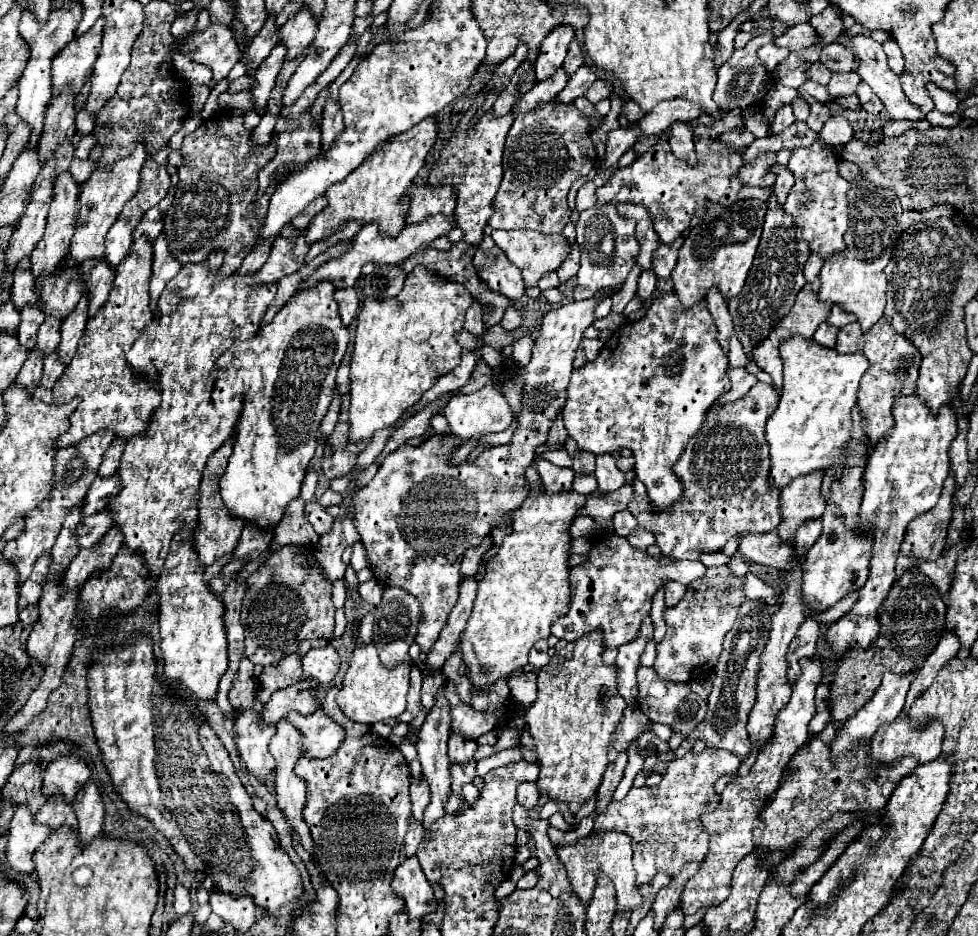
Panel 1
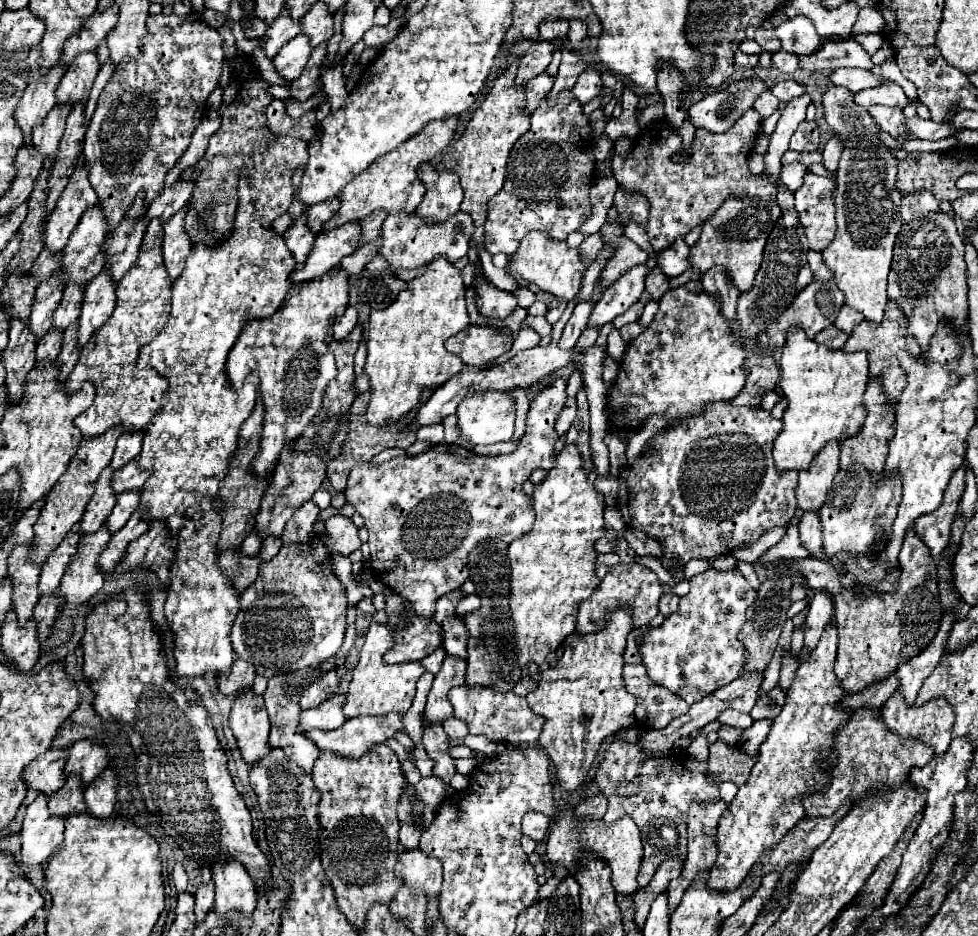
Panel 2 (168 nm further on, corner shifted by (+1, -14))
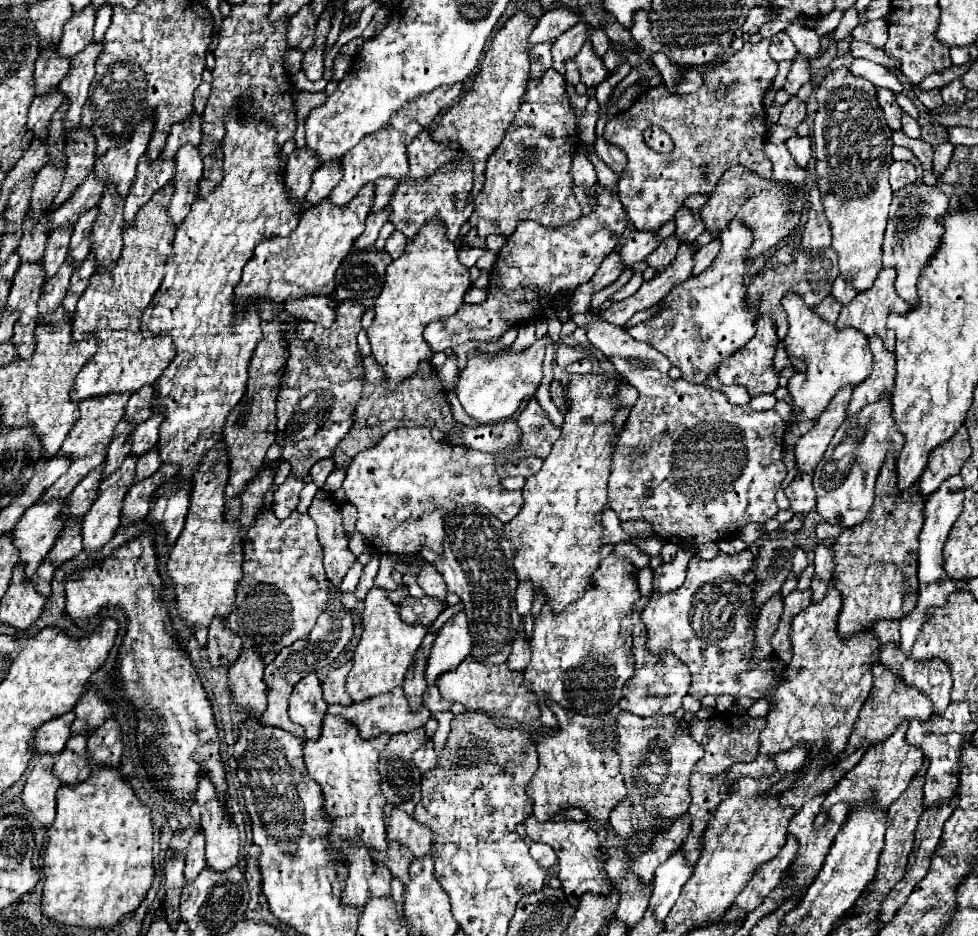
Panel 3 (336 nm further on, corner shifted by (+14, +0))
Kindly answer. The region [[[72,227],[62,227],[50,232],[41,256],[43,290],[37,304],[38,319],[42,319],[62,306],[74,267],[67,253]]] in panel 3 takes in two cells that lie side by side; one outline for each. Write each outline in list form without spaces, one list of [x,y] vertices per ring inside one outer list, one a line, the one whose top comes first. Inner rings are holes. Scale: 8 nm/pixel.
[[[62,227],[50,232],[39,266],[42,268],[43,282],[56,276],[57,270],[63,265],[65,258],[68,258],[67,253],[72,232],[72,227]]]
[[[65,258],[63,265],[57,270],[56,276],[43,282],[43,290],[37,304],[38,319],[42,319],[51,311],[55,311],[57,307],[62,306],[73,270],[70,258]]]

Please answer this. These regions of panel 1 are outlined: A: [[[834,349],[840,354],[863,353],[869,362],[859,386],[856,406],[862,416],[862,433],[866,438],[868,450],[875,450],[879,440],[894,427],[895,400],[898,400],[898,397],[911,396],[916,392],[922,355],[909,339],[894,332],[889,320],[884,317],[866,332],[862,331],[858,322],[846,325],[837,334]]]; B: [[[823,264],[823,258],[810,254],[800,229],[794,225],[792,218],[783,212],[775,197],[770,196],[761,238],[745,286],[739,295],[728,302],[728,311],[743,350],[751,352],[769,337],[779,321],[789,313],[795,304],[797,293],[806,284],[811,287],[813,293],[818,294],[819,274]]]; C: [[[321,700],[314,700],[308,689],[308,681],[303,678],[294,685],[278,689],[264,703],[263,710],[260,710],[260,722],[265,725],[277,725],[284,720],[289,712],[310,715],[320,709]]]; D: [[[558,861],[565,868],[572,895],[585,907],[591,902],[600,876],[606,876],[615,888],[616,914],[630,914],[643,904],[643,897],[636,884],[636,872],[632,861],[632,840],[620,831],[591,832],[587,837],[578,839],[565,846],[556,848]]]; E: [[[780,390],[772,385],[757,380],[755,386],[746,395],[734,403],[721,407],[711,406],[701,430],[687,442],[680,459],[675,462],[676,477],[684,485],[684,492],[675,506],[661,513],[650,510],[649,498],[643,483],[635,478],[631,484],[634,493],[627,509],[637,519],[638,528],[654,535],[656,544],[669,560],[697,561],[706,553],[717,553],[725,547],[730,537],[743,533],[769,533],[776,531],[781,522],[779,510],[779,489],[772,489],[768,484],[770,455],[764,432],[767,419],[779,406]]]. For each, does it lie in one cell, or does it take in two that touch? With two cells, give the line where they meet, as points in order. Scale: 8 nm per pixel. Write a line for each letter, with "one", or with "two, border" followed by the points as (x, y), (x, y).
A: one
B: two, border (810, 254), (801, 268), (806, 283)
C: one
D: one
E: one

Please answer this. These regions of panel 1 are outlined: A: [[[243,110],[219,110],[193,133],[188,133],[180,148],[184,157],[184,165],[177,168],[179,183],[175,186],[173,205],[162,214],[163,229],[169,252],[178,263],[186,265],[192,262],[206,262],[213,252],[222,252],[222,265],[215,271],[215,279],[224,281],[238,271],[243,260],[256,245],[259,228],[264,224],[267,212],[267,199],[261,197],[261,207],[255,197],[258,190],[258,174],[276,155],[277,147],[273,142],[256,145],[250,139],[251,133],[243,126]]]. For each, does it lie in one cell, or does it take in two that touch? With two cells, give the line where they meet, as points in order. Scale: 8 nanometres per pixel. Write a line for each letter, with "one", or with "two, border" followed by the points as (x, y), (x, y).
A: one

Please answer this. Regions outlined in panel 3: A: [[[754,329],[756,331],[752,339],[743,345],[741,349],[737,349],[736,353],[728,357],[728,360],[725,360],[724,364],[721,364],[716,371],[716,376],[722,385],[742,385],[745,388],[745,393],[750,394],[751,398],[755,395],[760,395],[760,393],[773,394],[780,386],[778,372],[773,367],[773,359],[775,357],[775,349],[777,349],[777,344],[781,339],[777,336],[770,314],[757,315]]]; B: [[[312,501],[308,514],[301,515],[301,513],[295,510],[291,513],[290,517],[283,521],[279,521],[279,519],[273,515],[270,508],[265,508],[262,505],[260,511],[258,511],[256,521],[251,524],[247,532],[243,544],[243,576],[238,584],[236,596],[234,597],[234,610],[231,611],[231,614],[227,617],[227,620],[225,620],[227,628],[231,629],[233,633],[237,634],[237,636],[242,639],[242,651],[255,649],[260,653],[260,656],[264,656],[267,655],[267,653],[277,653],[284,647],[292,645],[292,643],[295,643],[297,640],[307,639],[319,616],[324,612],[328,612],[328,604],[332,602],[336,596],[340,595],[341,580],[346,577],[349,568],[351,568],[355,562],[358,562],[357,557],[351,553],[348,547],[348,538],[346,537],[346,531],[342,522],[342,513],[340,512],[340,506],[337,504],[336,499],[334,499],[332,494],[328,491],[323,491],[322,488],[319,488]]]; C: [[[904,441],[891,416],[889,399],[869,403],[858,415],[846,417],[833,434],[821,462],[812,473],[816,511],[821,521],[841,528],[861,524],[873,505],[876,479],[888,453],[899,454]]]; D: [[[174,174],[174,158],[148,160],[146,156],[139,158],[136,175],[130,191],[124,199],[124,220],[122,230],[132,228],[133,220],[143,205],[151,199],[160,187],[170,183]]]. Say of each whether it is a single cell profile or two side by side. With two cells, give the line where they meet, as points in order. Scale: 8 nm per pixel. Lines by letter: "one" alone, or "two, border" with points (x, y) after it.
A: one
B: two, border (308, 513), (315, 523), (326, 577), (338, 591)
C: one
D: one

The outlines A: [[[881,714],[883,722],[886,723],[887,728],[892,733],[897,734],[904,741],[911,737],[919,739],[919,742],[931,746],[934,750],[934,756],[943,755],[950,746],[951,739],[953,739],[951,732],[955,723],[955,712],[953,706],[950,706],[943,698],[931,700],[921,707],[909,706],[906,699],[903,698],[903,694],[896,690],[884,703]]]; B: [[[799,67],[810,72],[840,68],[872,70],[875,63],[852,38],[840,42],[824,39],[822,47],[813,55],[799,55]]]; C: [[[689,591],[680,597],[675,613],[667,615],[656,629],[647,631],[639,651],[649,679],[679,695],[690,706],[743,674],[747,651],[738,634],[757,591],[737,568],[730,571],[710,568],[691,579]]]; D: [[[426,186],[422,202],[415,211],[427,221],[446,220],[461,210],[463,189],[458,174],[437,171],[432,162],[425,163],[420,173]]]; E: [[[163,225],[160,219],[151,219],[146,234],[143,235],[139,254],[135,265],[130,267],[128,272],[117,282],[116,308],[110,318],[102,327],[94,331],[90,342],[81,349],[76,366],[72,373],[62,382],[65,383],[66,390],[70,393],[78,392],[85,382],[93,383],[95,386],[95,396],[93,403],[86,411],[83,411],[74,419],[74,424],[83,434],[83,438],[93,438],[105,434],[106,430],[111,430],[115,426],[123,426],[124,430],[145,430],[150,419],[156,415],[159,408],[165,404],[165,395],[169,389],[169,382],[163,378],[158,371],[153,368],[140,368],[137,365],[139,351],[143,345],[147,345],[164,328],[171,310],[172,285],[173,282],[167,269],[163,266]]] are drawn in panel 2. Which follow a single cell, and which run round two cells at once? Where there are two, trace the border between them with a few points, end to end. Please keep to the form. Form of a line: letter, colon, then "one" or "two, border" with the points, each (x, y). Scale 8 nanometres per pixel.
A: one
B: one
C: one
D: one
E: one

